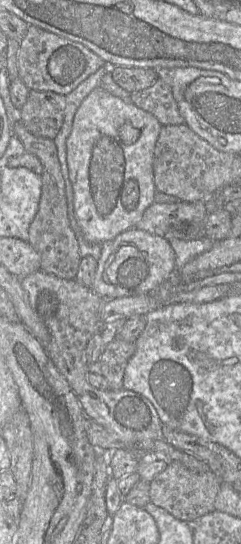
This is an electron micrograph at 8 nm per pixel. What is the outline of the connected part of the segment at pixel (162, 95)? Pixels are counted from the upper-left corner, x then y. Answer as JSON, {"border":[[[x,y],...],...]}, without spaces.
{"border":[[[161,77],[149,88],[131,93],[131,100],[138,108],[155,116],[163,126],[185,123],[171,85]]]}

